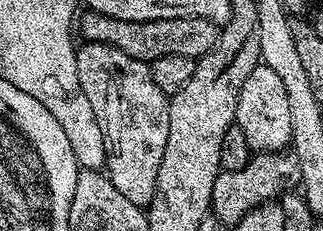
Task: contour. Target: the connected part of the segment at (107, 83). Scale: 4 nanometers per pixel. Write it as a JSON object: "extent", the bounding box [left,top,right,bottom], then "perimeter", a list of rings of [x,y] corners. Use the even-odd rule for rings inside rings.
{"extent":[76,43,170,209],"perimeter":[[[83,43],[76,51],[76,74],[88,102],[100,102],[100,119],[106,151],[105,171],[112,186],[136,207],[145,209],[156,190],[156,174],[168,142],[170,101],[152,82],[149,63],[107,44]]]}

